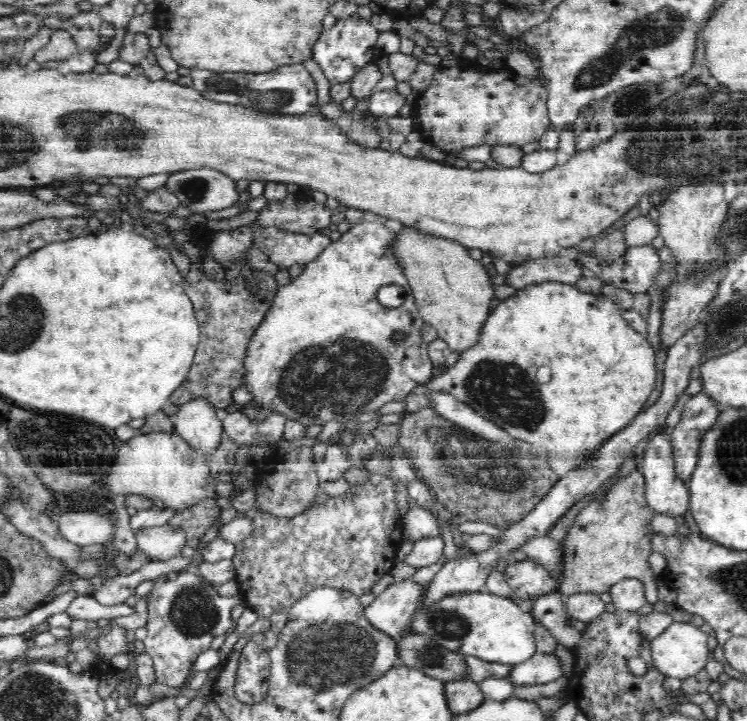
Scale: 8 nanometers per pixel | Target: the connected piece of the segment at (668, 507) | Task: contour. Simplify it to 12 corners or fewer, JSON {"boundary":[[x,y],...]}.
{"boundary":[[668,430],[641,447],[645,499],[656,513],[689,516]]}

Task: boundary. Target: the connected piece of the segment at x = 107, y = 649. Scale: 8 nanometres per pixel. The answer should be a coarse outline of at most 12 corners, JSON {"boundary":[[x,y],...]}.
{"boundary":[[113,625],[97,640],[96,666],[88,672],[99,680],[112,668],[112,658],[128,646],[126,629]]}

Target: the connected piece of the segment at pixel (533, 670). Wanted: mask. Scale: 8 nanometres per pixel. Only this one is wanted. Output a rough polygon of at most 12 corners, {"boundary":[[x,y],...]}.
{"boundary":[[534,653],[514,665],[516,686],[546,684],[563,676],[554,654]]}

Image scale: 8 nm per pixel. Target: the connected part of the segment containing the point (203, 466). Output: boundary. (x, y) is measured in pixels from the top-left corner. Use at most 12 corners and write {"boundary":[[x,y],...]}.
{"boundary":[[176,432],[136,434],[108,490],[183,511],[214,496],[239,443],[204,455]]}

